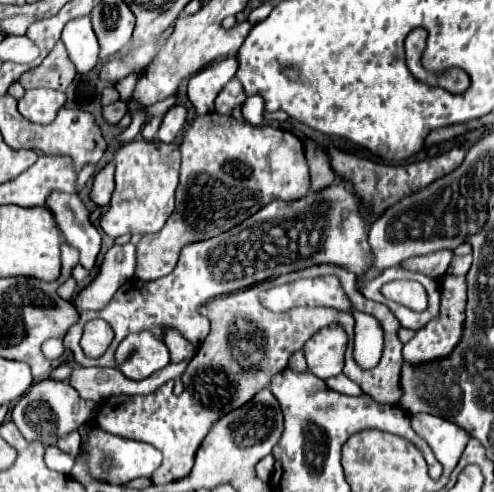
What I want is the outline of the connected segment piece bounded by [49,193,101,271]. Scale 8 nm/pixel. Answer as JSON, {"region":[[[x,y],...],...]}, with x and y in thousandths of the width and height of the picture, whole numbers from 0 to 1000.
{"region":[[[107,392],[99,425],[115,441],[115,457],[132,490],[160,510],[164,539],[184,551],[192,547],[196,518],[204,506],[204,478],[180,449],[180,429],[160,400],[132,400],[132,392]]]}

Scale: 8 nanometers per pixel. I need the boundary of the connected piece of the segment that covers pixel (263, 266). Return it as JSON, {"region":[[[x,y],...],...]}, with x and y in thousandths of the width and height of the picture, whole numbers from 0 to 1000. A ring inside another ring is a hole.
{"region":[[[682,364],[674,376],[626,388],[601,409],[557,404],[468,470],[379,498],[366,510],[366,526],[350,555],[298,575],[285,567],[257,571],[213,628],[164,632],[160,657],[136,673],[128,697],[148,713],[152,734],[168,746],[237,746],[229,722],[241,693],[249,693],[253,681],[289,669],[302,669],[330,689],[330,665],[350,665],[362,669],[379,693],[403,705],[425,675],[423,648],[403,636],[403,624],[439,600],[460,600],[630,539],[682,539],[731,567],[755,535],[759,522],[747,498],[747,425],[719,396],[719,384],[702,364]],[[196,644],[225,661],[233,685],[204,726],[184,730],[168,717],[160,693],[168,661]]]}

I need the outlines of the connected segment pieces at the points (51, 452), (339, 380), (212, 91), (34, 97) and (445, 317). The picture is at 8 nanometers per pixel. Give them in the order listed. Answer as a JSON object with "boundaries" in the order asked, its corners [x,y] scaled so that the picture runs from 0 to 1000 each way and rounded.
{"boundaries":[[[[99,904],[99,909],[91,909],[91,941],[95,941],[95,949],[107,953],[107,957],[119,957],[119,961],[140,965],[152,933],[148,933],[140,921],[123,917],[119,909]]],[[[694,758],[690,762],[682,762],[682,766],[670,766],[670,770],[662,770],[662,783],[670,787],[670,791],[682,791],[686,799],[698,799],[698,803],[735,803],[735,791],[723,783],[723,778],[715,778],[706,766],[698,766]]],[[[472,112],[431,124],[427,132],[419,132],[415,140],[407,140],[383,161],[379,193],[383,205],[395,213],[399,234],[431,226],[431,205],[439,189],[451,181],[451,173],[460,173],[476,157],[480,140],[484,140],[484,124]]],[[[59,181],[51,193],[38,201],[38,230],[79,254],[95,254],[115,238],[115,226],[132,213],[132,189],[111,185],[111,181]]],[[[925,559],[901,563],[889,648],[848,669],[840,685],[828,693],[828,701],[820,701],[820,734],[877,734],[877,726],[897,726],[901,717],[913,717],[917,701],[925,701],[925,689],[933,685],[933,669],[941,652],[941,616],[945,616],[941,563],[925,563]]]]}

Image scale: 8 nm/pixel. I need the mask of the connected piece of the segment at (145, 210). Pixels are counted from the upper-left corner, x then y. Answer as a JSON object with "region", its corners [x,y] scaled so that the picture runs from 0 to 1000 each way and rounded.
{"region":[[[273,283],[245,295],[233,307],[233,392],[217,421],[217,433],[204,441],[204,465],[237,486],[253,474],[310,474],[322,470],[338,441],[354,425],[354,384],[362,376],[362,295]]]}

